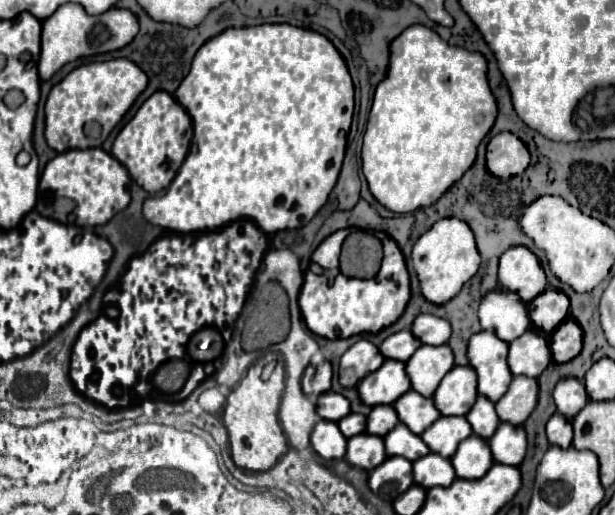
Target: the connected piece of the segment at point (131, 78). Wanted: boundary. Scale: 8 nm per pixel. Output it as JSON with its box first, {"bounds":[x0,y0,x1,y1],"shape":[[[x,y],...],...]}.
{"bounds":[45,58,145,152],"shape":[[[115,58],[77,66],[49,92],[45,104],[45,138],[51,148],[65,152],[71,148],[97,148],[121,122],[135,98],[145,90],[145,72],[131,60]]]}

